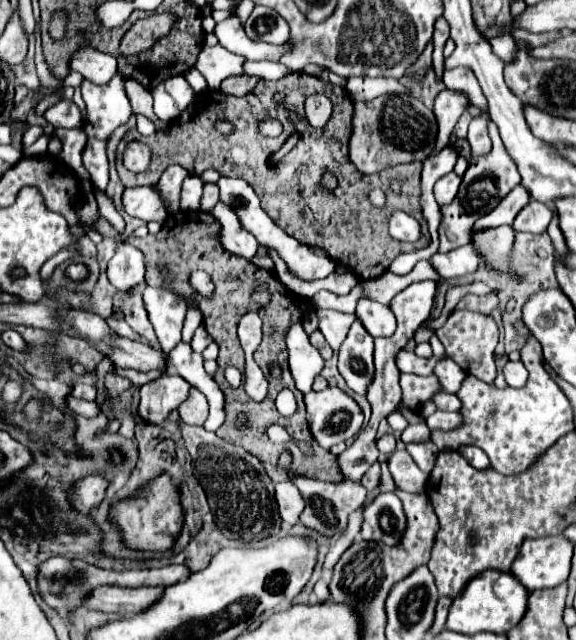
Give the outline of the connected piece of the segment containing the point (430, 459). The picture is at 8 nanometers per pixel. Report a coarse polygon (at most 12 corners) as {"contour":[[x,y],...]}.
{"contour":[[432,442],[408,443],[424,473],[432,471],[439,452]]}

